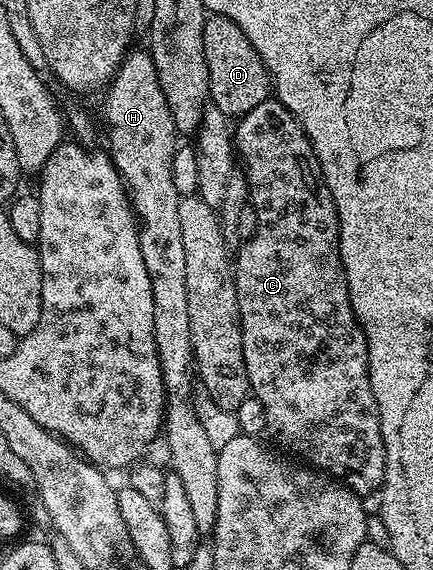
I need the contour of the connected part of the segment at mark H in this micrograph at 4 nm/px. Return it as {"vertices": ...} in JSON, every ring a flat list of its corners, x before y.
{"vertices":[[129,50,116,74,112,76,108,89,108,104,104,107,104,115,108,118,107,150,120,171,125,188,130,192,130,202,140,229,142,261,146,265,146,273,150,273,150,289,154,293,154,337,166,396,162,416,162,442,166,448,166,459,172,462,171,474,178,476,182,481,200,534,208,537,211,536,218,515,218,448,210,445,210,437,206,437,206,429,202,429,198,421,194,390,192,391,194,360,190,337,190,308,186,306,186,253,182,246,182,225,178,221,178,205,182,197,174,189,172,176,178,132,174,119,170,117,170,105,166,105,166,97,158,81,156,66,147,50]]}

